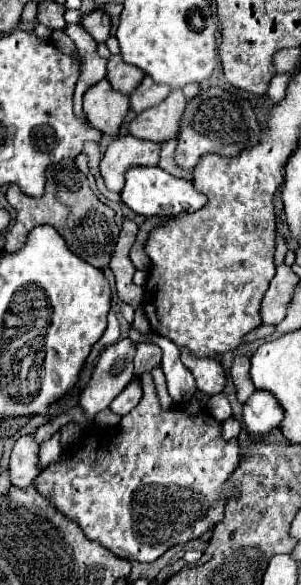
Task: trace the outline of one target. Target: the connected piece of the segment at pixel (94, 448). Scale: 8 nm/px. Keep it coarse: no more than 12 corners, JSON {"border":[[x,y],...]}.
{"border":[[163,413],[115,429],[33,485],[87,539],[155,561],[223,519],[237,439]]}

